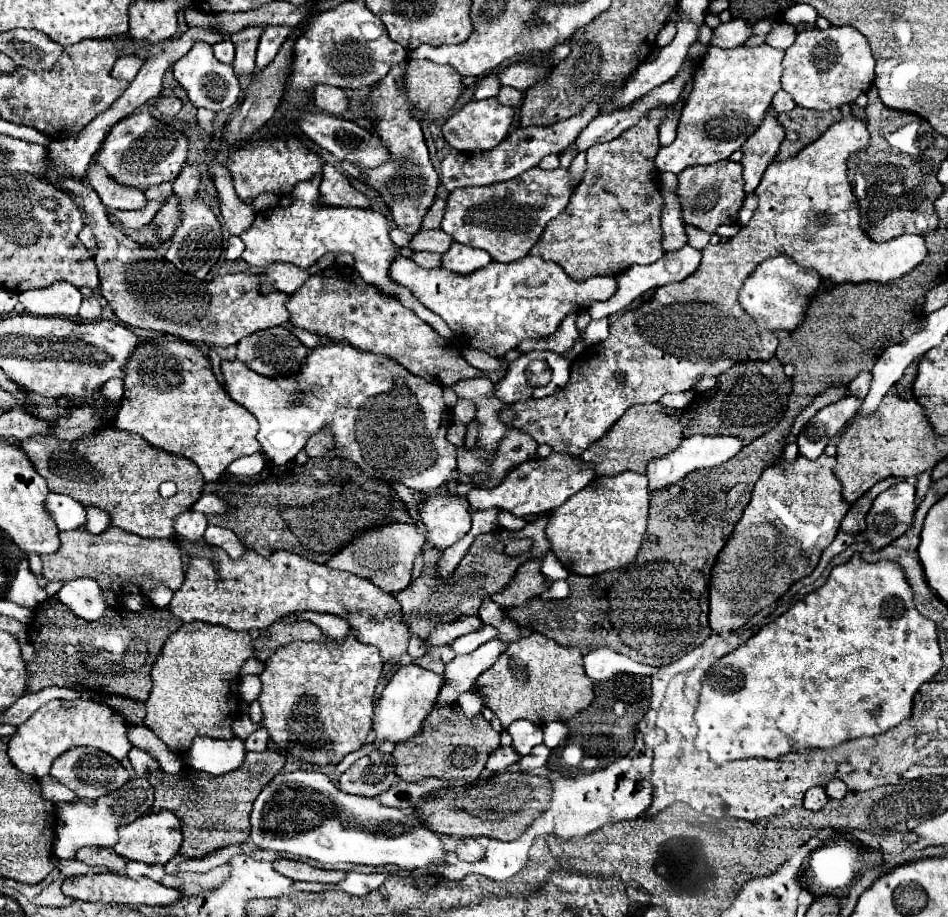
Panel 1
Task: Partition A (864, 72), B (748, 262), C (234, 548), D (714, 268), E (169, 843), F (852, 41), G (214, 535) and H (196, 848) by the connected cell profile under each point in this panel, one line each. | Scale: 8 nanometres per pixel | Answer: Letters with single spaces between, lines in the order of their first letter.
A F
B D
C G
E
H

